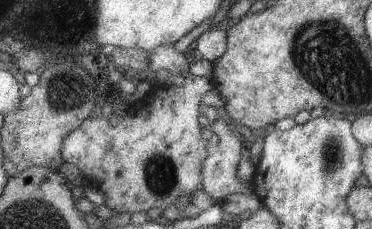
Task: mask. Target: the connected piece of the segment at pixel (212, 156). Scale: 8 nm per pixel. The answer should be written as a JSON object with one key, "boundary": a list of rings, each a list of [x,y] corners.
{"boundary":[[[220,113],[213,122],[213,132],[219,135],[219,141],[209,149],[208,156],[201,166],[202,190],[222,203],[228,194],[241,192],[254,195],[249,189],[252,182],[244,184],[236,178],[236,165],[240,160],[240,137],[231,131],[227,120]]]}

